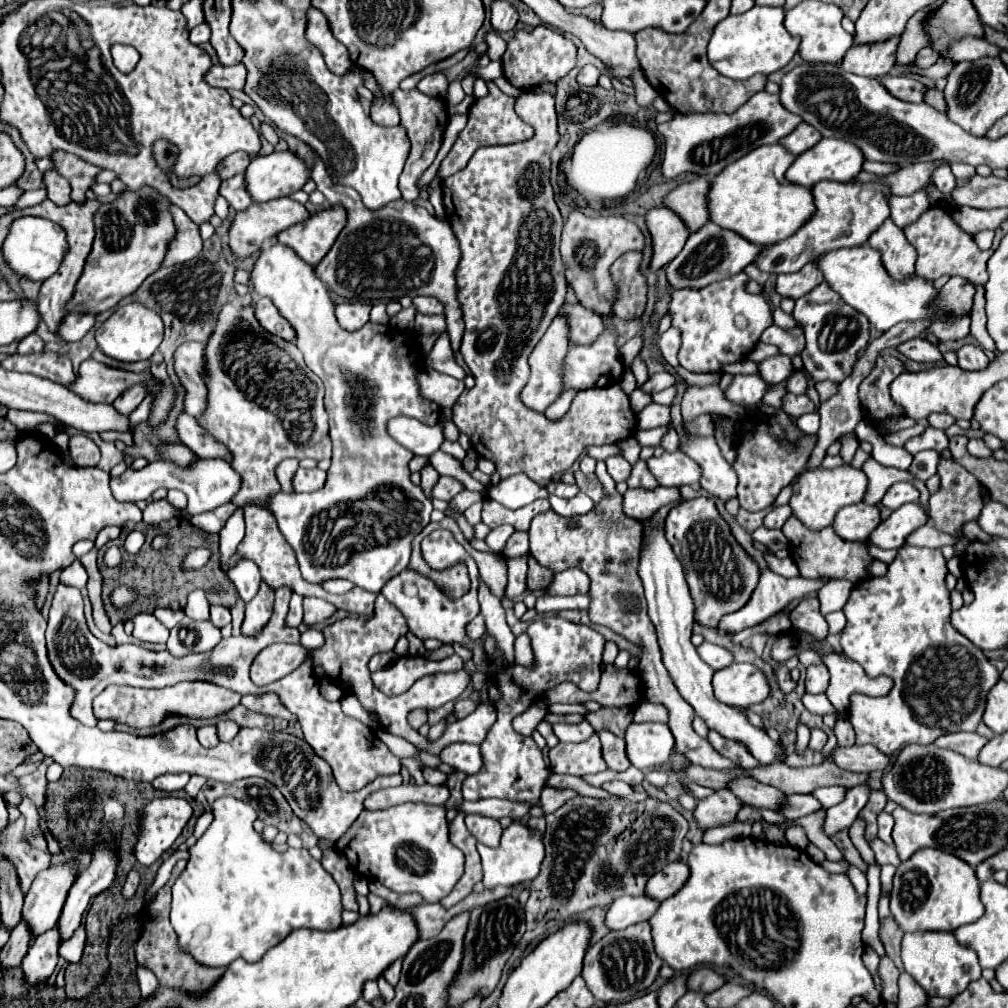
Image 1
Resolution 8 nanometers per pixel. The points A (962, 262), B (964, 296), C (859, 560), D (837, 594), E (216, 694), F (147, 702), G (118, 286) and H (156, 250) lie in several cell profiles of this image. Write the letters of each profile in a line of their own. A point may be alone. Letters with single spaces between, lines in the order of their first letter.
A
B
C
D
E F
G H

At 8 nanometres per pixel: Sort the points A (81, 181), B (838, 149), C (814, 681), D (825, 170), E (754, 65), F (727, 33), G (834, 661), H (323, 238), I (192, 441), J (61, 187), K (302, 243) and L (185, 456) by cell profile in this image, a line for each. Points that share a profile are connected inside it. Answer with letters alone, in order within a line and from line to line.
A
B D
C
E F
G
H K
I
J
L

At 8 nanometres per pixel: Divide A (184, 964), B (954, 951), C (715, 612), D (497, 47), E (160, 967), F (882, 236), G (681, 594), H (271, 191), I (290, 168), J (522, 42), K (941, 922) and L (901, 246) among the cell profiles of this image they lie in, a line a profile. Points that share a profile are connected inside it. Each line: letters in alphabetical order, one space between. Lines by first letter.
A E
B
C
D
F L
G
H I
J
K

